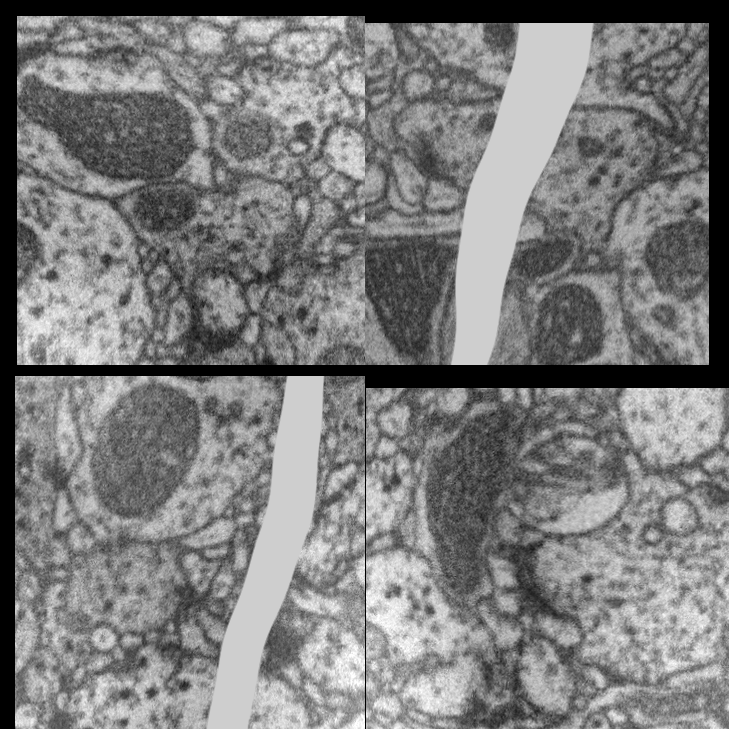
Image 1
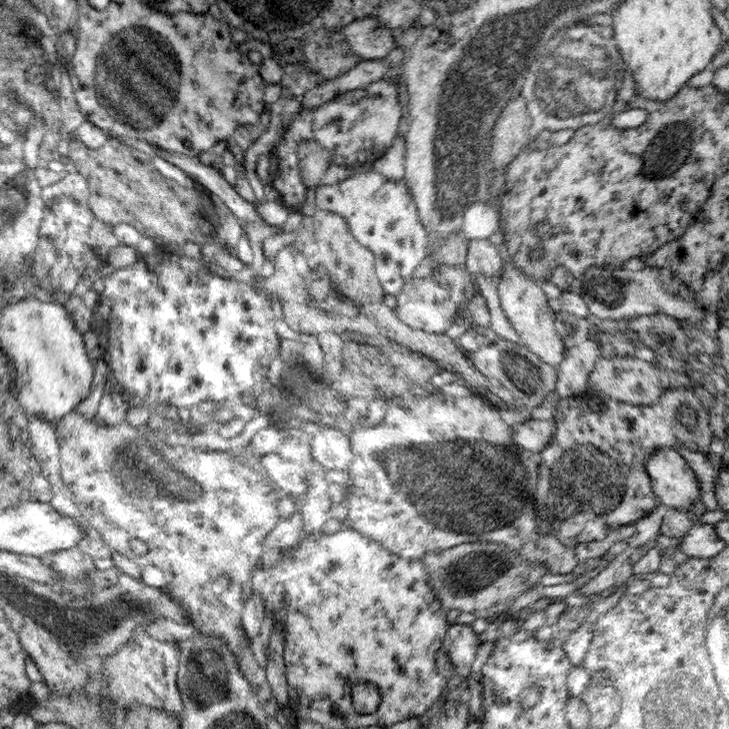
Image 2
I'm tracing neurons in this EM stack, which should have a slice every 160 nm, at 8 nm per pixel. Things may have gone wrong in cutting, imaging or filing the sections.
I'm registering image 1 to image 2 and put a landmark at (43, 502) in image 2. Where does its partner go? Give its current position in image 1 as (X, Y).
(380, 150)

